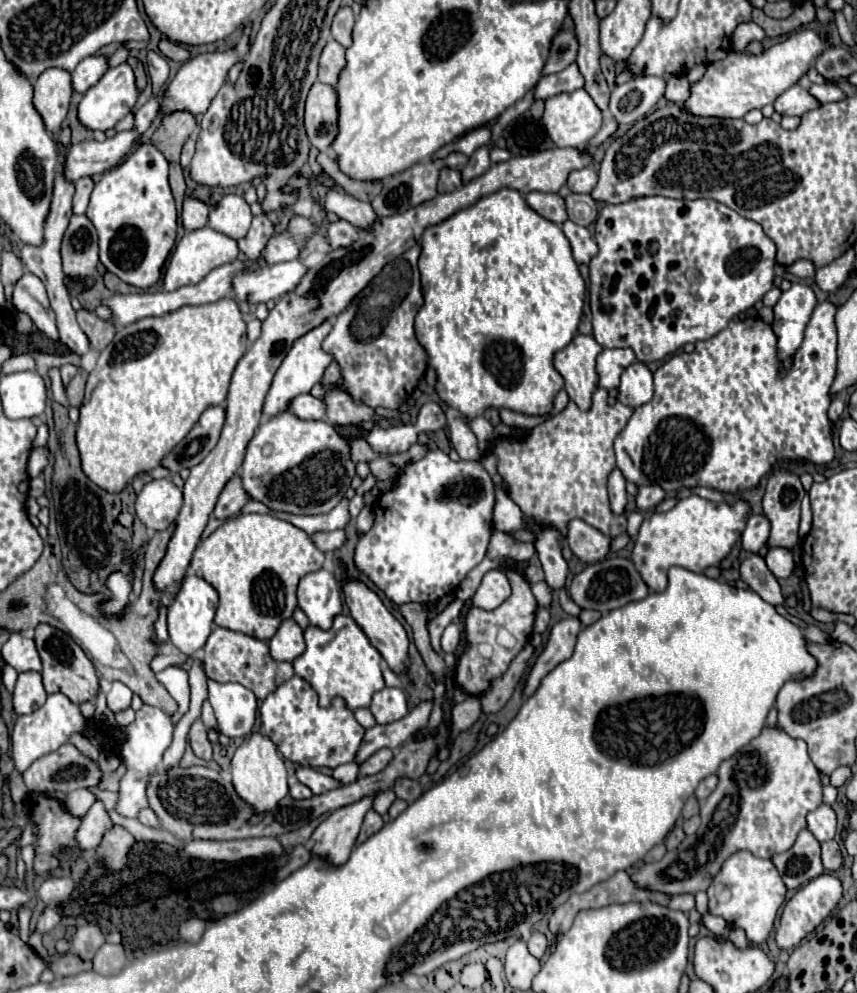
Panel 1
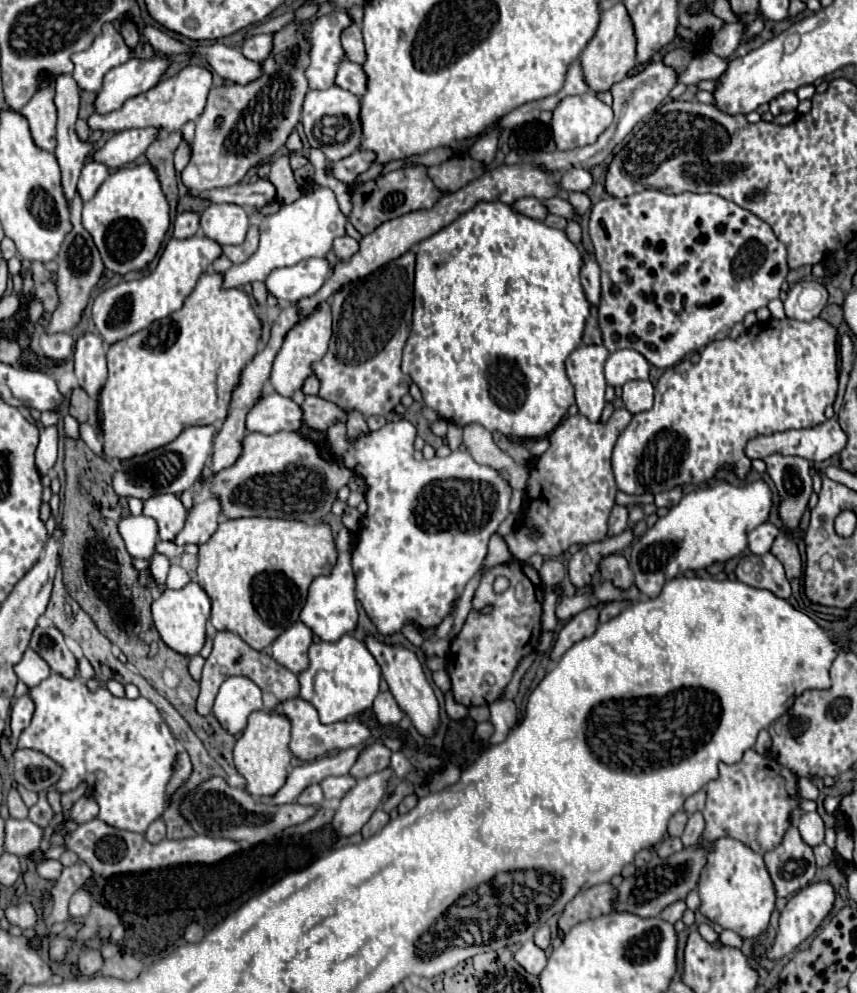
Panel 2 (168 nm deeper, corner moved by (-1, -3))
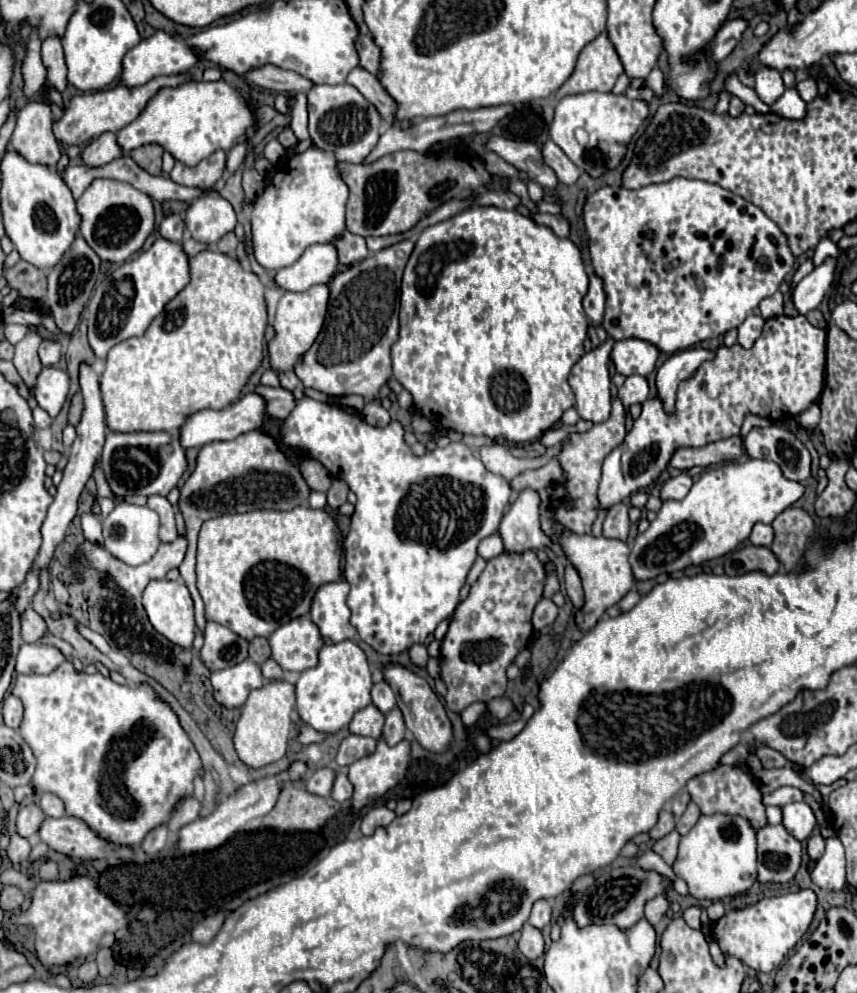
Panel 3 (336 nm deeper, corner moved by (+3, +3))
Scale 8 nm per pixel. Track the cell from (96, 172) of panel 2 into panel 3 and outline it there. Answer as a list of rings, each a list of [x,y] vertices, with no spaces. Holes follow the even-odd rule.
[[[105,132],[101,134],[99,138],[91,140],[83,152],[81,152],[81,158],[83,158],[83,164],[89,166],[89,168],[101,168],[105,164],[109,164],[111,160],[119,158],[123,152],[121,148],[117,146],[117,140],[115,140],[115,134],[113,132]]]

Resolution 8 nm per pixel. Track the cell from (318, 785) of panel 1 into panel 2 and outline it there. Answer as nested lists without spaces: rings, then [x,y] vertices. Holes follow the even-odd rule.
[[[345,774],[345,776],[329,776],[329,778],[325,778],[321,782],[321,788],[323,788],[323,794],[325,794],[327,800],[333,800],[333,798],[341,800],[353,788],[353,784],[355,784],[355,778]]]

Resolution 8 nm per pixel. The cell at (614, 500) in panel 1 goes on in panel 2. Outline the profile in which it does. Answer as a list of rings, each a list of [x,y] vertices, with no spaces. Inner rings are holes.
[[[615,506],[611,510],[611,516],[609,516],[609,534],[607,536],[617,536],[627,526],[629,526],[629,522],[627,522],[627,508],[625,506]]]

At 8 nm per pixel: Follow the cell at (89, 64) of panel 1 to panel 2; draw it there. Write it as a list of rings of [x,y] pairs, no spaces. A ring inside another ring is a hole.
[[[103,24],[101,36],[95,36],[93,44],[85,52],[73,54],[73,78],[81,90],[99,92],[103,86],[103,76],[127,62],[133,56],[131,48],[125,44],[121,32],[115,24]]]

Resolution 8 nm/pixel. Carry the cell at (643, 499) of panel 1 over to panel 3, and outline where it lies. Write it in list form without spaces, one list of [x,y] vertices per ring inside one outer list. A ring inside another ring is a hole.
[[[681,474],[675,478],[669,478],[663,486],[661,486],[661,500],[681,500],[685,498],[685,494],[689,492],[689,486],[693,486],[691,476]]]

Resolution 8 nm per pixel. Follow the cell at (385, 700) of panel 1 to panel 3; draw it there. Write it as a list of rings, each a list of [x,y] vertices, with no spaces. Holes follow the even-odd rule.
[[[387,682],[375,684],[373,690],[371,690],[371,698],[373,698],[373,704],[377,706],[377,710],[381,714],[387,714],[387,712],[391,712],[395,708],[395,694],[389,688]]]

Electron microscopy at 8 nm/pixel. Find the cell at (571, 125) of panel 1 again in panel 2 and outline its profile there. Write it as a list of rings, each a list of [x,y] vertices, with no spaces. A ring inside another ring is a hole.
[[[593,92],[567,96],[553,112],[551,130],[557,150],[593,144],[613,122],[613,108],[601,102]]]

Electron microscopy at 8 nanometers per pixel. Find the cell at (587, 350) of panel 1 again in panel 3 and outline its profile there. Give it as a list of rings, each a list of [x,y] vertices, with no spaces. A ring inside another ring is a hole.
[[[607,338],[601,346],[585,352],[569,376],[569,384],[577,400],[575,408],[581,418],[591,422],[603,422],[611,412],[611,380],[607,362],[613,342],[613,338]]]

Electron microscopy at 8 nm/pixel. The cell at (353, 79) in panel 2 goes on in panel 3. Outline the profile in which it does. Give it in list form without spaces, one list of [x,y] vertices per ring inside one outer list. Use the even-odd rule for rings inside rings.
[[[357,66],[357,68],[353,68],[353,70],[349,72],[347,82],[349,82],[351,86],[355,86],[355,88],[377,108],[377,112],[381,114],[383,120],[393,122],[395,102],[389,98],[389,94],[385,94],[383,86],[379,84],[379,80],[377,80],[371,72],[367,72],[365,68]]]

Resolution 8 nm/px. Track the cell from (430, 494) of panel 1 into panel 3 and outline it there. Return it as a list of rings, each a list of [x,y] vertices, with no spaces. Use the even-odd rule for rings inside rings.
[[[311,398],[299,400],[293,414],[283,422],[281,442],[311,452],[329,474],[345,480],[357,496],[345,538],[343,576],[351,584],[347,604],[353,612],[351,622],[359,636],[381,654],[399,654],[411,644],[423,644],[427,634],[455,610],[459,590],[477,558],[477,544],[497,532],[511,496],[509,482],[489,472],[479,456],[463,442],[451,442],[445,448],[415,456],[405,442],[401,422],[393,420],[385,428],[373,428],[365,424],[359,414],[349,414],[337,404]]]

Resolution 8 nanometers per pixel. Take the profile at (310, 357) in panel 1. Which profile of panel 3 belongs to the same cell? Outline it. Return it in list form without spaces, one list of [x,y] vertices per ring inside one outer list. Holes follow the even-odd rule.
[[[327,284],[311,286],[305,292],[285,292],[285,296],[279,300],[277,314],[275,314],[275,338],[269,342],[269,360],[271,368],[275,372],[289,372],[295,368],[295,364],[301,360],[301,356],[311,348],[317,334],[323,328],[325,314],[327,314],[327,300],[329,300],[329,288]]]

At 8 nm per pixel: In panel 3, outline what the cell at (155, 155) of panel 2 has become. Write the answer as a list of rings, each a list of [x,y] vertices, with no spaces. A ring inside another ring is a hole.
[[[145,144],[131,152],[131,158],[153,176],[161,176],[161,156],[163,148],[159,144]]]

